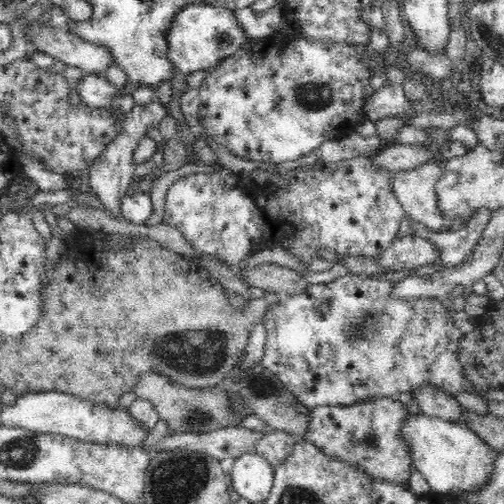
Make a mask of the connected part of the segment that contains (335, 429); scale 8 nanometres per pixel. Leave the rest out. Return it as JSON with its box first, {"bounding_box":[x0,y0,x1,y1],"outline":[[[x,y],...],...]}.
{"bounding_box":[301,396,414,486],"outline":[[[384,396],[364,398],[350,406],[316,407],[308,410],[308,426],[301,438],[315,444],[324,455],[358,467],[370,477],[407,486],[414,467],[404,439],[400,439],[400,424],[406,416],[408,410],[400,401]]]}

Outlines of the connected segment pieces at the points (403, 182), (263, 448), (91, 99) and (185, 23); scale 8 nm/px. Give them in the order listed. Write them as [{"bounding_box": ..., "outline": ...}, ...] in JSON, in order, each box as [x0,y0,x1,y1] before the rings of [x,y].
[{"bounding_box":[391,159,452,232],"outline":[[[437,159],[426,160],[422,162],[419,168],[405,169],[399,172],[393,172],[393,180],[391,181],[392,193],[396,196],[396,199],[400,202],[400,207],[407,215],[414,221],[420,222],[427,226],[434,232],[449,231],[448,228],[452,228],[451,220],[447,220],[444,216],[441,216],[439,209],[437,208],[437,195],[436,184],[442,177],[443,168]]]},{"bounding_box":[255,431,298,468],"outline":[[[268,431],[256,446],[255,454],[262,456],[272,465],[278,468],[280,465],[287,463],[296,450],[298,438],[285,431]]]},{"bounding_box":[74,74,120,107],"outline":[[[84,74],[74,86],[80,102],[88,107],[108,107],[118,101],[120,89],[108,83],[104,77],[95,74]]]},{"bounding_box":[166,2,248,75],"outline":[[[200,2],[184,4],[166,30],[167,55],[176,70],[188,75],[196,70],[206,70],[212,66],[215,68],[223,59],[233,55],[248,39],[229,8]]]}]

